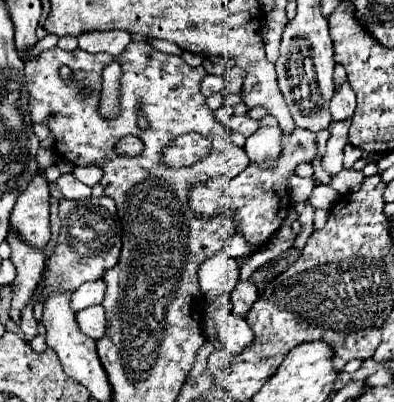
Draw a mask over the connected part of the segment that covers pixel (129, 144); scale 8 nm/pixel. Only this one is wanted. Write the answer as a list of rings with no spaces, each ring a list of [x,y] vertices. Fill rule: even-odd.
[[[126,136],[118,146],[122,146],[122,154],[126,156],[136,156],[142,152],[142,142],[134,136]]]

